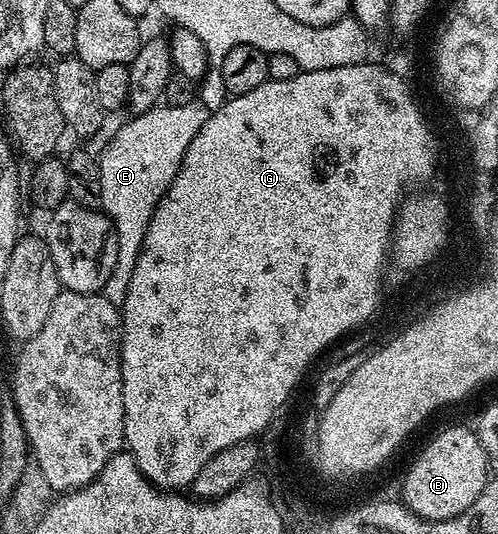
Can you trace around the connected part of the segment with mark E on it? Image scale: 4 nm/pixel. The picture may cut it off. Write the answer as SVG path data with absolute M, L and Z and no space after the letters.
M197 100L176 106L160 104L144 114L128 117L128 122L108 140L103 155L98 155L101 209L111 219L117 238L116 264L101 293L115 306L122 307L125 292L129 292L129 280L155 206L173 184L173 176L177 176L181 160L185 160L185 148L201 132L208 113Z

